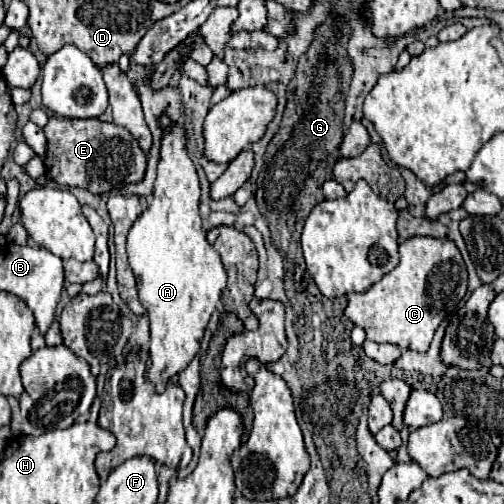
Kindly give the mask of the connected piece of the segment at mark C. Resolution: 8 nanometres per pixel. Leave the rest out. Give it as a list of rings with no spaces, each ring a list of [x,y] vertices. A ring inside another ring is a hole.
[[[414,237],[398,247],[400,263],[386,273],[366,293],[352,293],[344,315],[366,331],[374,343],[392,343],[412,351],[426,351],[436,327],[448,315],[448,307],[458,305],[468,287],[464,259],[452,241]]]

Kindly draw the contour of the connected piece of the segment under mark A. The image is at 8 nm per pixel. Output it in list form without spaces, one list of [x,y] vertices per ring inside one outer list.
[[[166,117],[160,119],[160,125],[166,129],[162,139],[160,163],[158,163],[158,177],[154,183],[154,195],[150,207],[136,219],[128,233],[128,261],[136,277],[138,297],[144,305],[148,319],[150,319],[150,369],[148,379],[154,383],[156,391],[162,393],[166,383],[186,369],[190,359],[196,357],[200,351],[200,341],[210,321],[210,315],[216,309],[222,289],[226,287],[226,271],[222,267],[220,255],[214,247],[206,241],[206,233],[202,229],[202,219],[198,213],[198,199],[200,199],[200,183],[196,175],[196,167],[186,153],[186,137],[184,131],[168,121]]]

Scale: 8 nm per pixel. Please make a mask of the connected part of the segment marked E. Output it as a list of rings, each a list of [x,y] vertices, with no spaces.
[[[54,115],[44,127],[44,133],[48,139],[46,175],[60,185],[84,187],[90,193],[100,195],[120,185],[140,183],[144,179],[146,155],[124,127],[100,119],[68,119]]]

